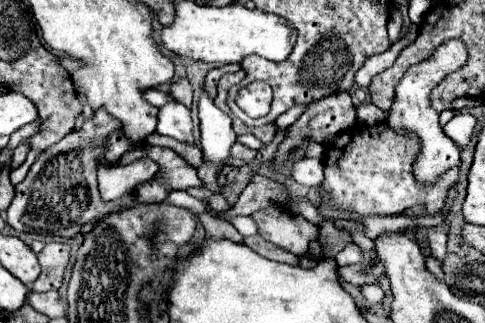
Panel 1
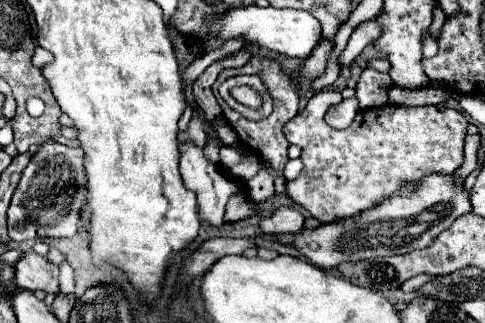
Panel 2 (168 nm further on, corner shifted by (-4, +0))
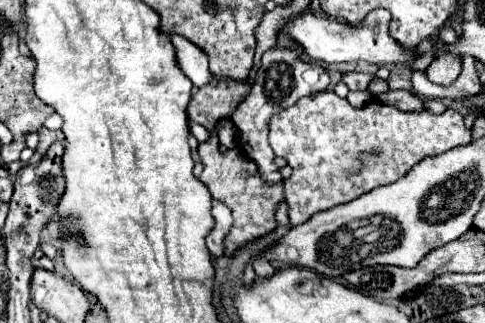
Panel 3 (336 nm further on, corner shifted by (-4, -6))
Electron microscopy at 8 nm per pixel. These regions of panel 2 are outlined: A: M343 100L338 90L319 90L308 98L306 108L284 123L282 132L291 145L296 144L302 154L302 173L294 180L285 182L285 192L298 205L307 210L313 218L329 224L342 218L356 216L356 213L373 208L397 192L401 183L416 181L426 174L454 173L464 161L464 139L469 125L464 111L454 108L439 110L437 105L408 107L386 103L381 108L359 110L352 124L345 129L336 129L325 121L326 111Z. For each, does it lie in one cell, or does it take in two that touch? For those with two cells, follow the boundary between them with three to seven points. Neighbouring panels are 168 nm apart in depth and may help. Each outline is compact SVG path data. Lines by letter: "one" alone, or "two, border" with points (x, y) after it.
A: one

